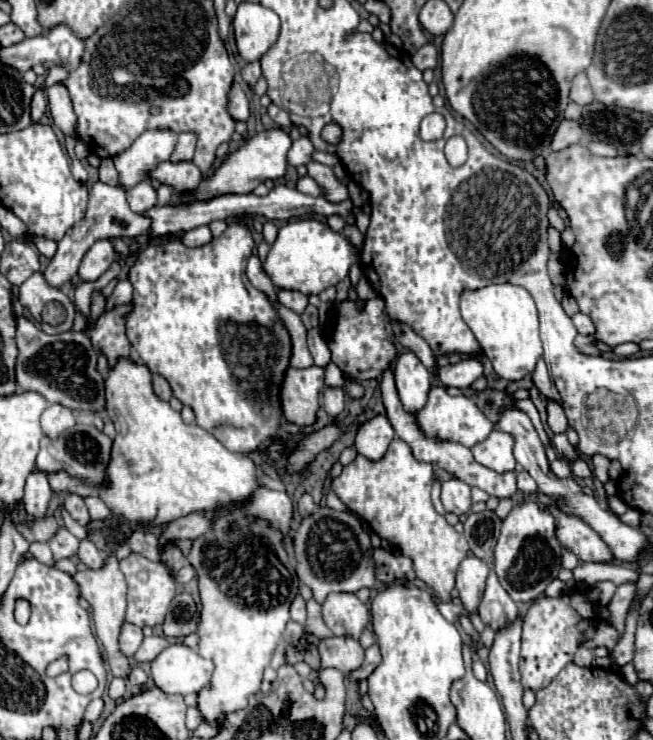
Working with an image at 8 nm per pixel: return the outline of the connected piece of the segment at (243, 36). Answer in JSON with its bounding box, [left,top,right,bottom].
[233,3,279,61]

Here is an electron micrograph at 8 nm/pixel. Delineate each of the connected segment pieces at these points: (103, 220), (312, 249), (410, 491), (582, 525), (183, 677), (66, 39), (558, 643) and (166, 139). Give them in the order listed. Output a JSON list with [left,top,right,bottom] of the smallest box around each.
[[43,181,149,287],[263,219,359,295],[331,439,469,603],[547,507,613,561],[151,643,213,693],[1,25,85,73],[521,591,595,691],[113,129,179,189]]

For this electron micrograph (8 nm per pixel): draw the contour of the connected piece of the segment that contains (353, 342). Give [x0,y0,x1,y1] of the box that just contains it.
[327,297,397,381]

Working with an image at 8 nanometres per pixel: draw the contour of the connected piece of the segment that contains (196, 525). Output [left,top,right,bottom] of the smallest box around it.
[159,513,215,547]

